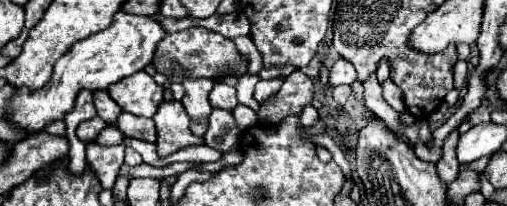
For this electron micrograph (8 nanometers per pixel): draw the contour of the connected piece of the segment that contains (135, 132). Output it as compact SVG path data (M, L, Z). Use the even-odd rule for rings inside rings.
M120 113L116 123L116 129L120 129L126 137L134 137L134 139L144 139L144 141L156 141L156 125L152 119L142 119L130 113Z

